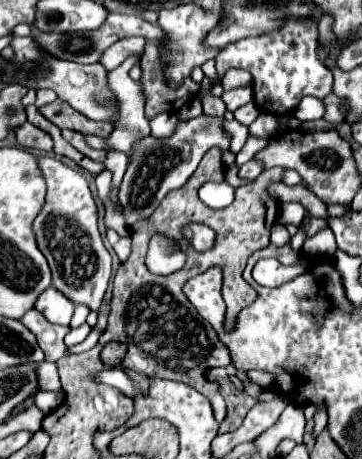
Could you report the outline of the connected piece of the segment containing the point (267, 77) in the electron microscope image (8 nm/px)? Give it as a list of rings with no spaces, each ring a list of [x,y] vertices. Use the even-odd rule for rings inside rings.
[[[288,22],[288,26],[278,32],[256,38],[248,37],[228,44],[216,56],[216,70],[220,78],[228,68],[248,70],[254,78],[254,104],[258,106],[258,110],[284,116],[288,112],[294,112],[304,96],[326,98],[332,92],[332,72],[318,60],[316,40],[318,30],[314,22]]]

